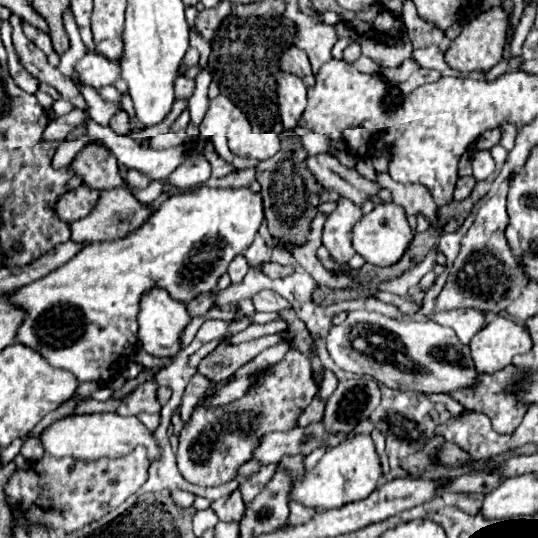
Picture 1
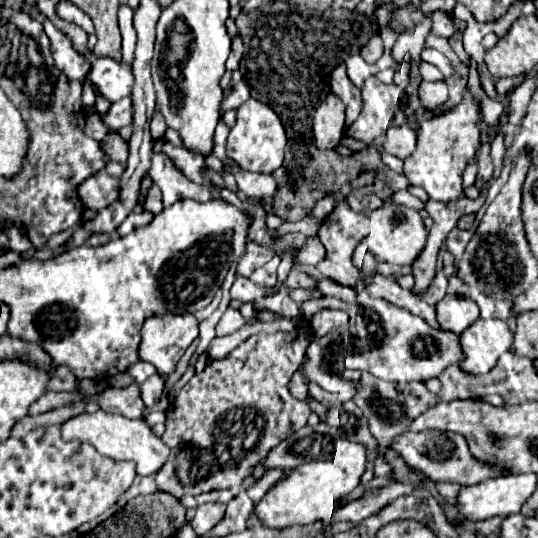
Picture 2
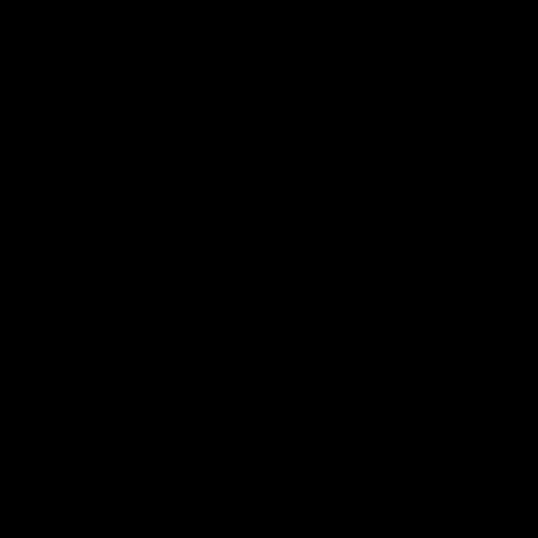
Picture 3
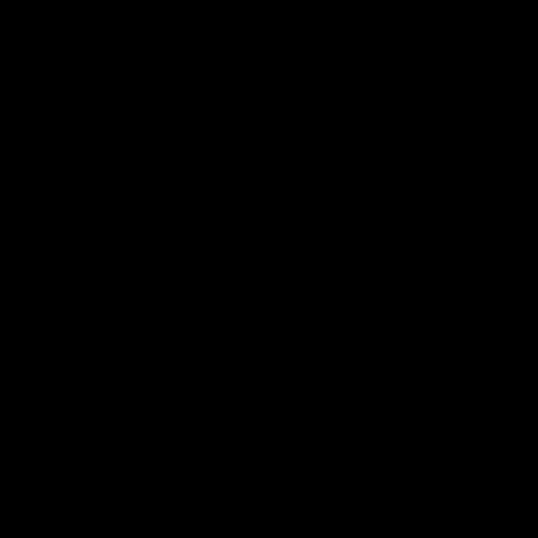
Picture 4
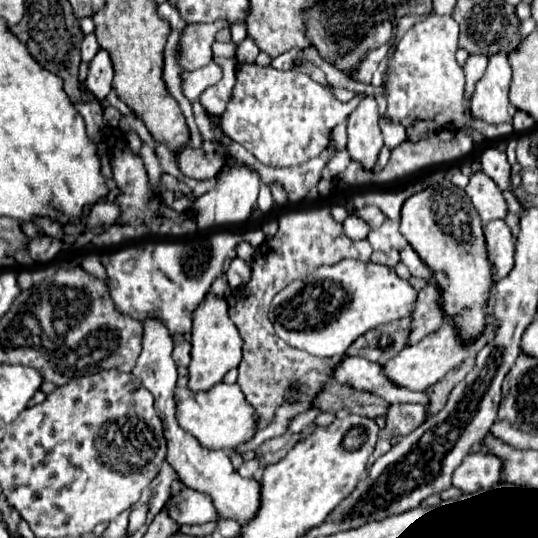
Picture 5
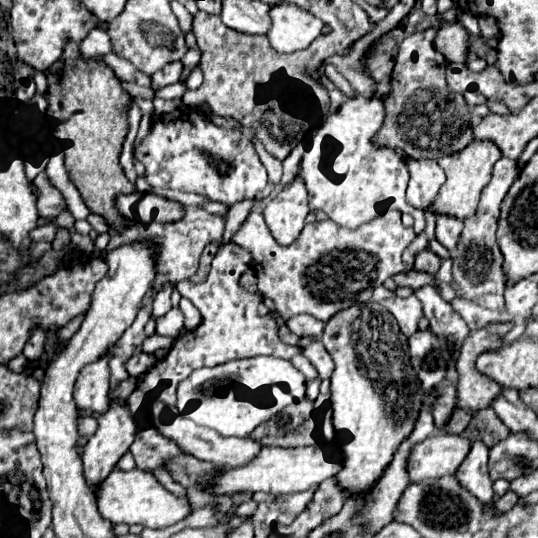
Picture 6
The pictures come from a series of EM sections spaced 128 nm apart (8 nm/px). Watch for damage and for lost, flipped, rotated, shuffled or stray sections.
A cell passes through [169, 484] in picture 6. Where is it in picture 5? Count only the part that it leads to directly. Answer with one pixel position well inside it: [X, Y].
[300, 422]

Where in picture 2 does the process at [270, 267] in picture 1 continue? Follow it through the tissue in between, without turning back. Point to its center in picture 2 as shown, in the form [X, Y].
[297, 279]

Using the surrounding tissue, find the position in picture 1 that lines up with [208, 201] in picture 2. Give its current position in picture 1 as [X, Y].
[202, 200]

